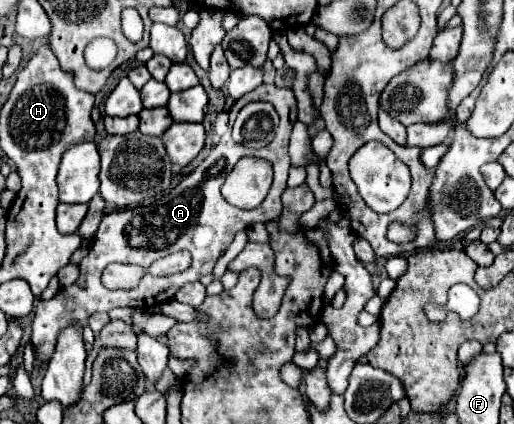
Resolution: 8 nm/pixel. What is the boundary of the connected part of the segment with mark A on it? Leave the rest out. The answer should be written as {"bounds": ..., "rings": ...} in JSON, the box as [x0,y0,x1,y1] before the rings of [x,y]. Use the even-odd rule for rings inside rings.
{"bounds":[31,84,297,364],"rings":[[[261,84],[251,94],[245,94],[245,98],[235,100],[229,114],[235,116],[235,112],[239,112],[245,104],[255,102],[255,100],[273,102],[275,110],[281,116],[277,138],[267,148],[261,148],[261,150],[250,148],[248,151],[244,144],[233,142],[231,132],[229,132],[227,138],[217,142],[217,146],[209,152],[209,156],[161,200],[103,214],[101,226],[99,226],[97,234],[93,236],[93,244],[89,246],[89,254],[79,264],[79,270],[81,270],[79,280],[71,286],[61,288],[51,300],[39,300],[39,304],[35,308],[31,342],[35,344],[39,364],[49,362],[49,358],[53,356],[55,344],[57,344],[57,336],[67,326],[81,324],[85,328],[91,314],[109,312],[117,306],[131,306],[131,308],[147,310],[147,308],[161,306],[163,302],[169,302],[183,284],[197,282],[201,276],[213,272],[217,258],[231,246],[237,232],[249,228],[255,222],[263,222],[263,224],[271,222],[273,218],[277,218],[281,214],[281,194],[287,188],[287,174],[291,168],[287,146],[289,146],[289,134],[291,134],[293,120],[297,120],[297,102],[289,88],[279,88],[275,84]],[[245,156],[263,158],[263,160],[271,162],[271,166],[275,170],[275,180],[269,190],[269,196],[263,200],[263,204],[259,208],[253,208],[253,210],[235,208],[221,196],[221,186],[223,186],[225,178],[229,176],[229,172],[233,170],[237,160]],[[177,250],[189,250],[193,254],[193,264],[183,274],[167,276],[167,278],[145,274],[133,290],[107,290],[101,284],[101,272],[111,262],[137,264],[137,266],[149,268],[155,260],[159,260],[167,254],[173,254]]]}

